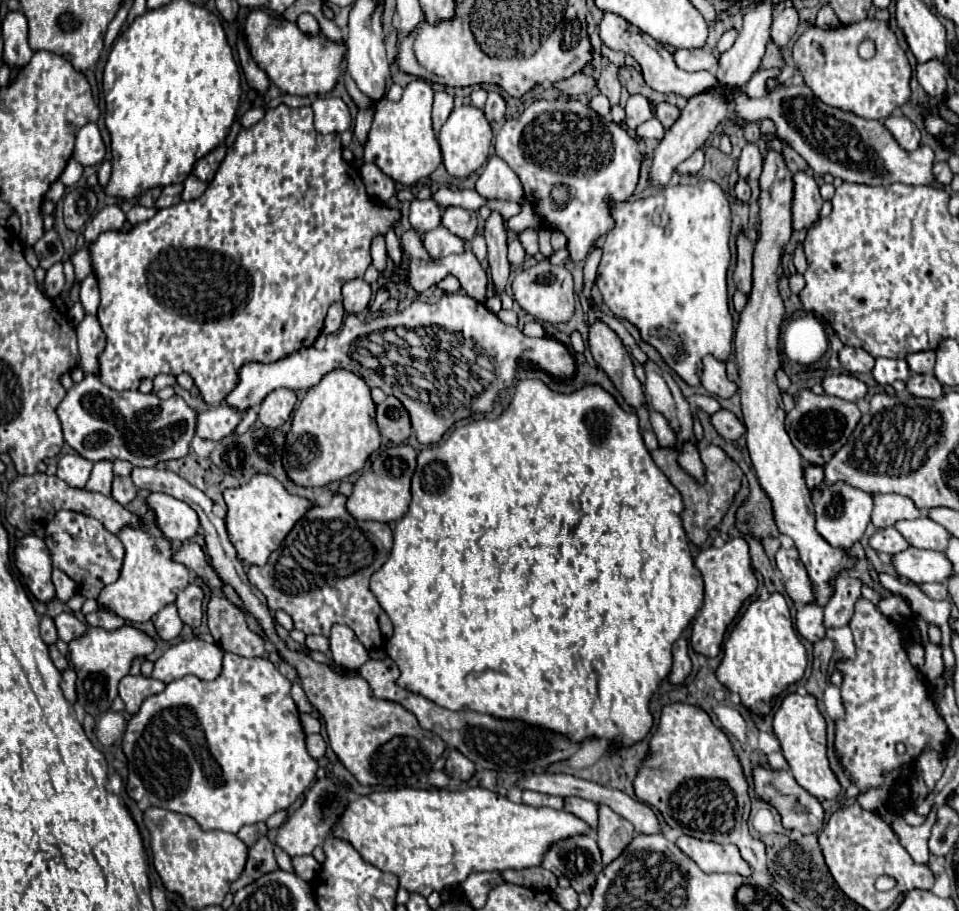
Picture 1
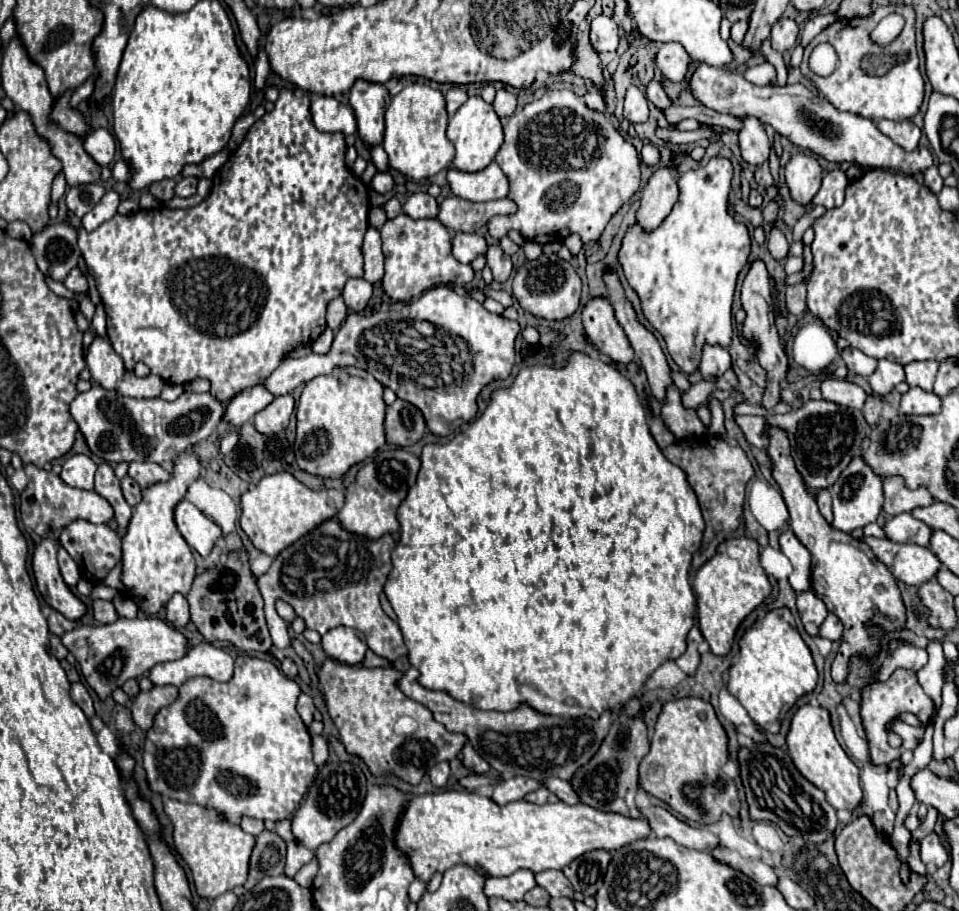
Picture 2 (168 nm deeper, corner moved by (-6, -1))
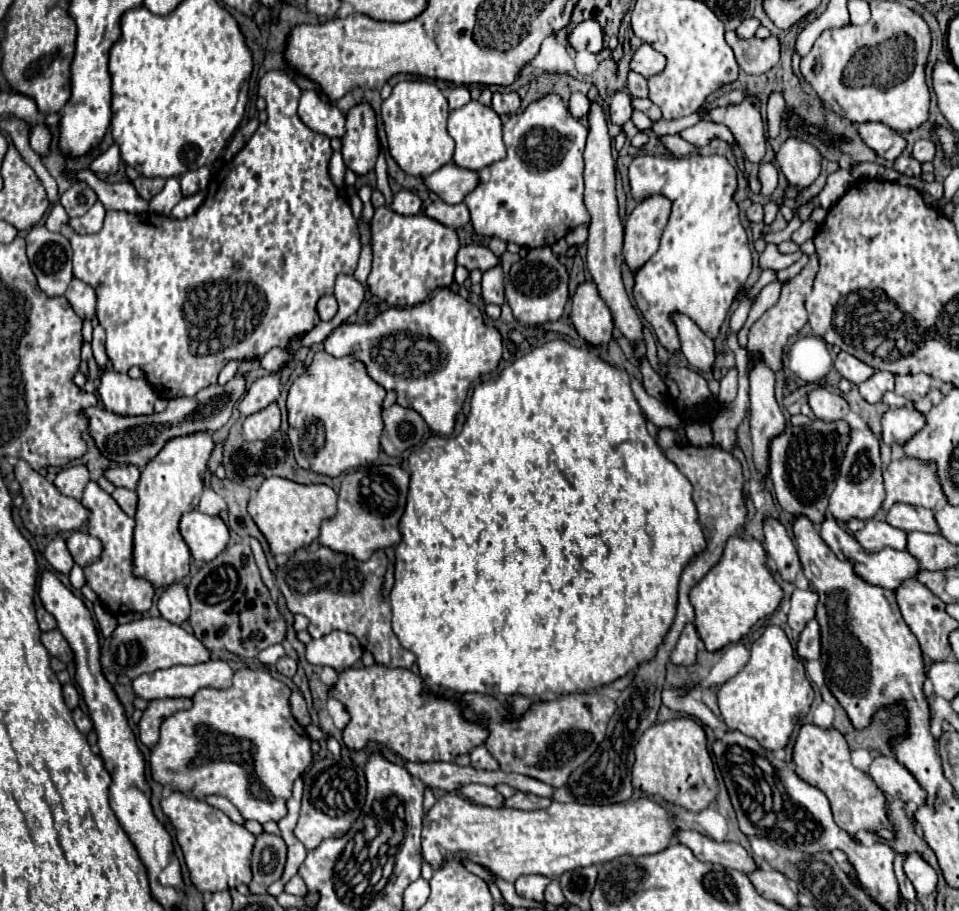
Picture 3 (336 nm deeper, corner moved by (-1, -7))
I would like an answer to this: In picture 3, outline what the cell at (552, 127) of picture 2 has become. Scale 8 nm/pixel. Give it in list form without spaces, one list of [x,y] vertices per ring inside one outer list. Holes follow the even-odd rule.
[[[548,94],[532,102],[524,112],[512,114],[504,124],[508,156],[502,162],[478,172],[478,186],[464,202],[472,212],[472,226],[478,236],[498,236],[522,248],[552,246],[580,224],[590,224],[584,210],[584,138],[588,128],[568,114],[566,102]]]

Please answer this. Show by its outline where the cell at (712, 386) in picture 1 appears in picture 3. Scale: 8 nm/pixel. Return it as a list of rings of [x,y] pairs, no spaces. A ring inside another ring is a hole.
[[[674,312],[670,316],[672,324],[678,330],[678,338],[682,342],[682,354],[690,362],[690,366],[700,368],[702,372],[710,372],[714,366],[714,342],[684,314]]]

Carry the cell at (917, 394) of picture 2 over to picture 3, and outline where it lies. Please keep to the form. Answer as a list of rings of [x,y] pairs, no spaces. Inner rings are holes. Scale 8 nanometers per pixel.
[[[912,406],[890,408],[882,416],[882,440],[888,446],[904,446],[918,430],[924,428],[924,416],[916,414]]]

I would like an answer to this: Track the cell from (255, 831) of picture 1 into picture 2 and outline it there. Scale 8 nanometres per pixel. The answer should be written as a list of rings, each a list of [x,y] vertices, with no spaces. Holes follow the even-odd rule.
[[[253,818],[241,820],[241,828],[243,828],[247,834],[253,834],[253,836],[259,836],[259,834],[265,830],[263,822],[261,822],[261,820],[253,820]]]

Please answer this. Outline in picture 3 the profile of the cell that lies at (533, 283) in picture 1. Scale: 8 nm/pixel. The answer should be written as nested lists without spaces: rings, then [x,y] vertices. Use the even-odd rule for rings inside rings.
[[[550,246],[532,248],[522,260],[512,264],[506,282],[506,300],[514,312],[514,318],[526,326],[556,322],[562,318],[568,300],[568,272]]]

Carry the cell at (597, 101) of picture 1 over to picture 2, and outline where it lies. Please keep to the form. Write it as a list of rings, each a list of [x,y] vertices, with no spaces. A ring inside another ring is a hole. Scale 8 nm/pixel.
[[[597,90],[587,92],[583,100],[585,100],[585,104],[587,104],[589,108],[593,108],[593,110],[599,110],[599,112],[605,110],[605,100],[603,100],[603,96],[601,96]]]

